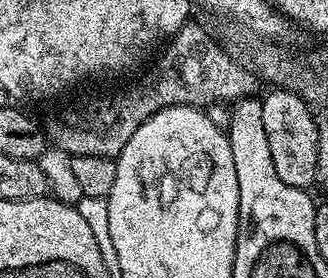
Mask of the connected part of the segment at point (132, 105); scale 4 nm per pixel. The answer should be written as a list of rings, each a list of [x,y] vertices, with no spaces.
[[[187,23],[176,31],[174,36],[165,42],[162,54],[157,54],[156,60],[145,70],[146,74],[135,85],[127,87],[123,93],[114,93],[103,99],[99,105],[90,105],[87,109],[74,109],[71,113],[58,113],[44,121],[44,132],[49,144],[55,149],[62,149],[71,157],[80,155],[100,155],[101,157],[117,158],[120,151],[124,151],[124,143],[132,139],[136,127],[143,125],[149,117],[156,115],[162,109],[173,105],[192,105],[205,107],[219,103],[233,103],[241,101],[243,97],[253,97],[259,91],[259,78],[253,69],[242,65],[205,29],[202,25]]]

